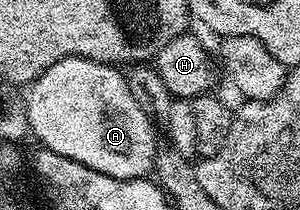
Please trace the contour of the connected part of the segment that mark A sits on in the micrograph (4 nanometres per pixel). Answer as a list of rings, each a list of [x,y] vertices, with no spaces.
[[[87,57],[60,59],[60,63],[52,63],[44,75],[33,81],[28,92],[30,94],[24,104],[26,123],[29,132],[35,133],[45,148],[68,159],[76,159],[76,163],[84,163],[84,167],[92,167],[92,171],[100,171],[116,179],[146,177],[149,169],[151,172],[155,168],[160,153],[158,141],[154,138],[155,122],[151,121],[132,95],[121,68]]]

